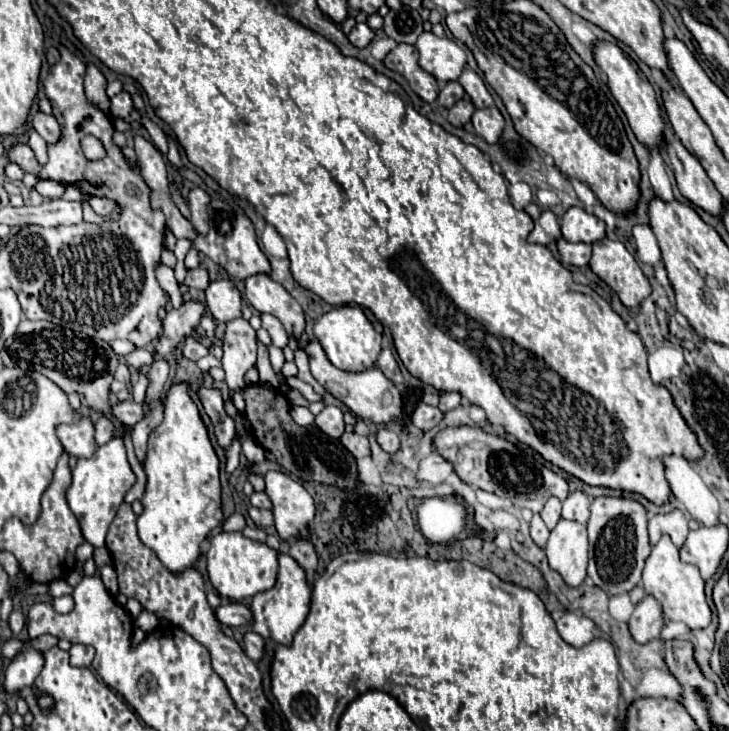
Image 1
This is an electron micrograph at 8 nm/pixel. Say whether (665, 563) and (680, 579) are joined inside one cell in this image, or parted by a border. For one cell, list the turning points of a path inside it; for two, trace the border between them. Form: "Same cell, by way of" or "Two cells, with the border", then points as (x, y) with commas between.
Same cell, by way of (674, 572)

